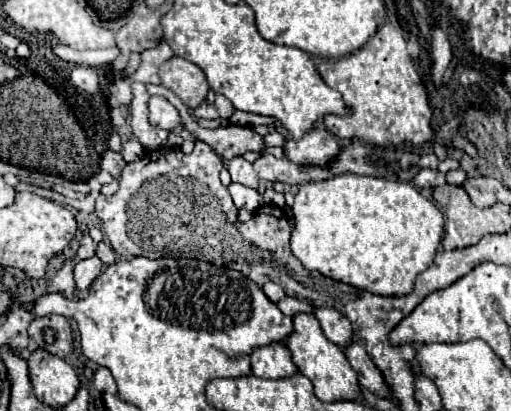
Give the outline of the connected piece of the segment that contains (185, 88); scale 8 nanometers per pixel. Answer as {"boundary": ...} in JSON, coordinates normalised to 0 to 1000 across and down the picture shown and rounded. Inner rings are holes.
{"boundary":[[[350,136],[331,141],[315,161],[311,190],[315,190],[315,204],[339,219],[366,263],[389,258],[409,224],[409,204],[397,170]]]}

